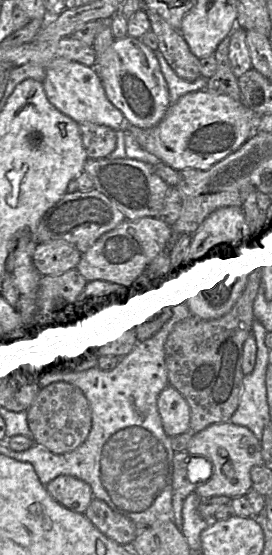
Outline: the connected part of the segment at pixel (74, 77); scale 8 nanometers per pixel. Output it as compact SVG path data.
M55 58L48 65L42 84L49 102L75 122L91 122L113 130L126 131L127 122L124 115L107 98L101 79L94 68L65 58Z

